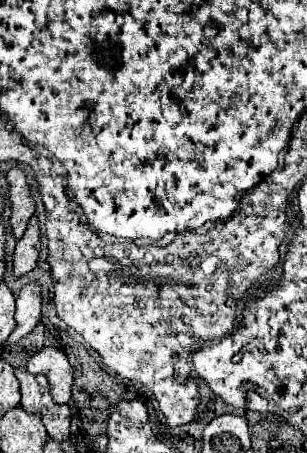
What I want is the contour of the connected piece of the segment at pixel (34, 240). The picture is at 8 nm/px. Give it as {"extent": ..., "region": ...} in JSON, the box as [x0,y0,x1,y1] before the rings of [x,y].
{"extent":[12,216,40,278],"region":[[[32,216],[28,222],[28,228],[24,232],[24,236],[16,242],[16,250],[14,250],[14,258],[12,258],[12,274],[14,278],[20,278],[24,274],[28,274],[38,260],[40,254],[40,238],[38,238],[38,218]]]}

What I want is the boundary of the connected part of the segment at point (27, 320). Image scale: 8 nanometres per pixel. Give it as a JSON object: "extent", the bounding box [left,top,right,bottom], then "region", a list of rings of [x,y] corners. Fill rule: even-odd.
{"extent":[8,284,40,344],"region":[[[26,284],[16,296],[16,328],[8,336],[8,344],[18,344],[34,330],[40,320],[40,284]]]}

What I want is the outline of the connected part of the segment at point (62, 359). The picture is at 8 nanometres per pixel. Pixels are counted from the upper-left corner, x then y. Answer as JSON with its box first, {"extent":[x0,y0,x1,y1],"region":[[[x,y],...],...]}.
{"extent":[26,348,74,404],"region":[[[42,348],[36,352],[28,364],[26,370],[30,374],[44,374],[50,384],[52,400],[56,404],[66,404],[70,402],[70,388],[74,382],[74,370],[66,358],[66,354],[58,348]]]}

